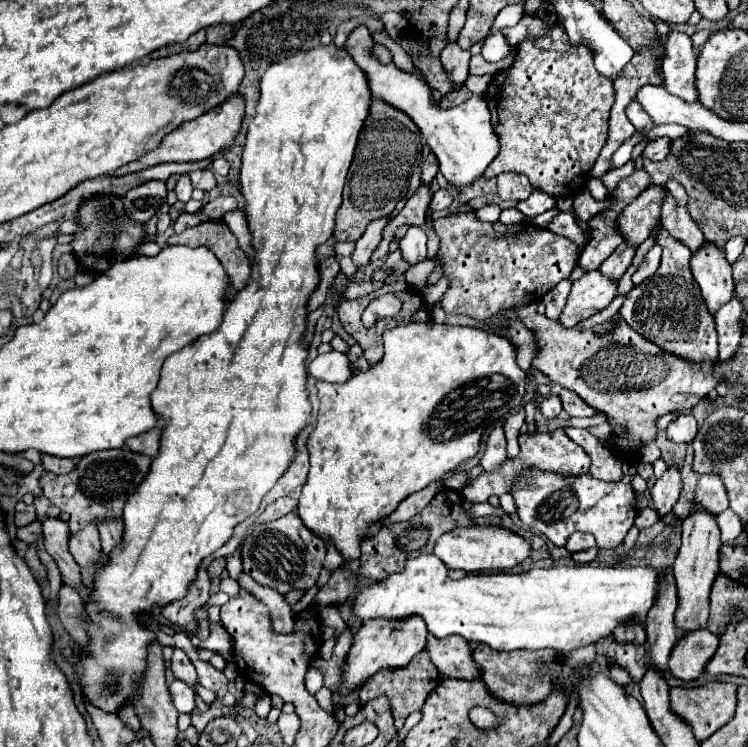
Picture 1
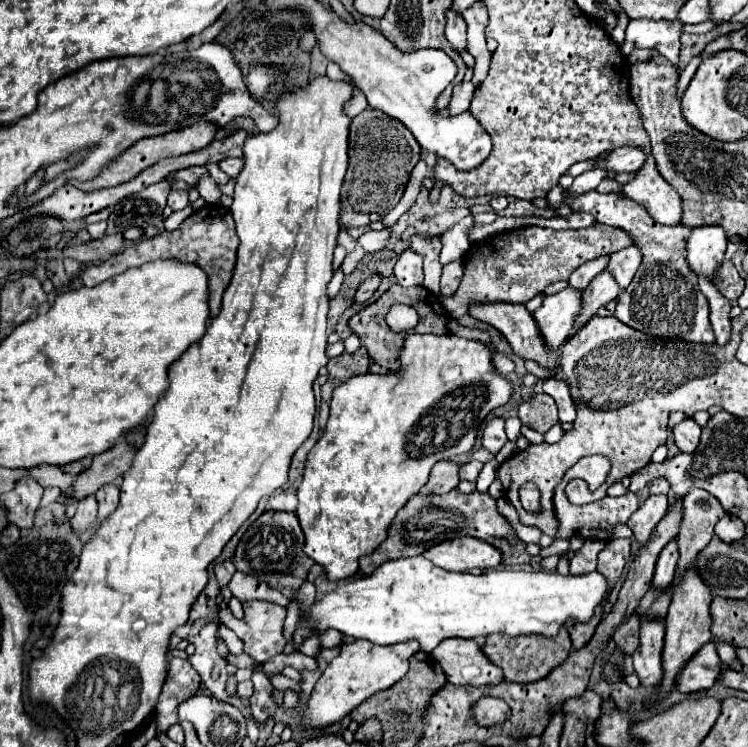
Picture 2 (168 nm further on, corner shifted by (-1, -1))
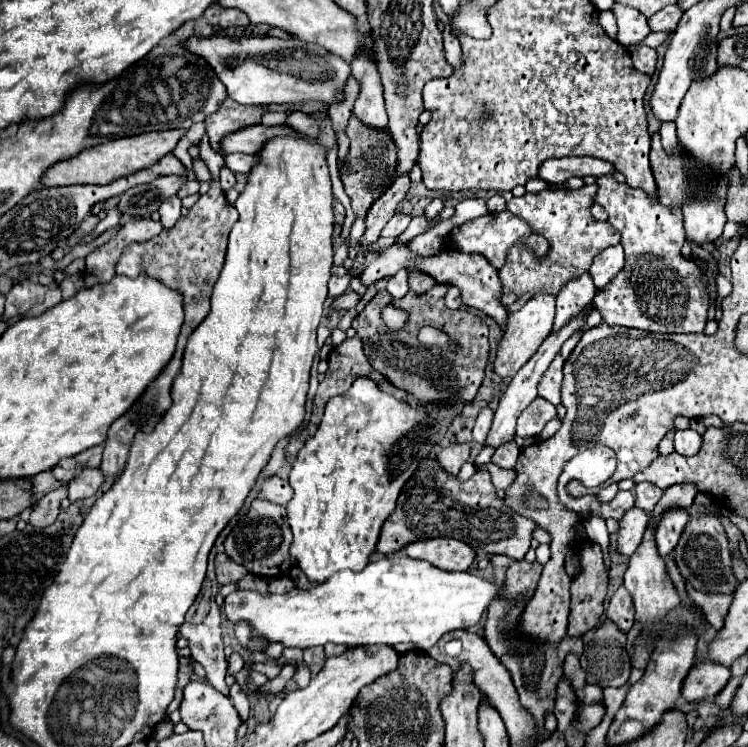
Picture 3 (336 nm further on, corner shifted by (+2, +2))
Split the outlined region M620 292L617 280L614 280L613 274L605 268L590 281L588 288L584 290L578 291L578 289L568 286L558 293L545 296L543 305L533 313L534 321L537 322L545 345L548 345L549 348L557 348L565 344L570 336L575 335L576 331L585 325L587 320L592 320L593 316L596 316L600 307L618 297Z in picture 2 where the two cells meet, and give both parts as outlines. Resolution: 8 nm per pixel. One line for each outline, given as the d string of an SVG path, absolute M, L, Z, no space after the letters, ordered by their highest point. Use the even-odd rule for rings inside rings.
M607 268L596 275L590 281L588 288L584 289L582 294L582 313L578 314L576 325L574 325L570 336L575 335L576 331L585 325L587 320L592 320L593 316L596 316L600 307L618 297L620 292L617 280L614 280L613 274Z
M568 286L558 293L545 296L543 305L533 313L542 340L549 348L560 347L570 338L578 314L582 313L583 292Z

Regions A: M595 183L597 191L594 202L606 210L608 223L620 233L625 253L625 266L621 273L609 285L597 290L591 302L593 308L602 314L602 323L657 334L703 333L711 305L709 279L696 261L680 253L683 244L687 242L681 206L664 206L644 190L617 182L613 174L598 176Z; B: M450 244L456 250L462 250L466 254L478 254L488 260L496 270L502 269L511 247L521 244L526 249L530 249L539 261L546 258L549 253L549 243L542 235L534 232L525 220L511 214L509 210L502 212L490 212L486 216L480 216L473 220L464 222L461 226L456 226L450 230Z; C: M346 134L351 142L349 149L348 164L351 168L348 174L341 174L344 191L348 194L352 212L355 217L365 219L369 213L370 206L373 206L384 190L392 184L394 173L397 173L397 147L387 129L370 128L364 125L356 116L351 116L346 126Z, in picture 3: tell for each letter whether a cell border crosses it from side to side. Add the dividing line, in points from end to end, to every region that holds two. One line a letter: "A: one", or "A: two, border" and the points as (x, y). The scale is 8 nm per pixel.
A: one
B: one
C: one

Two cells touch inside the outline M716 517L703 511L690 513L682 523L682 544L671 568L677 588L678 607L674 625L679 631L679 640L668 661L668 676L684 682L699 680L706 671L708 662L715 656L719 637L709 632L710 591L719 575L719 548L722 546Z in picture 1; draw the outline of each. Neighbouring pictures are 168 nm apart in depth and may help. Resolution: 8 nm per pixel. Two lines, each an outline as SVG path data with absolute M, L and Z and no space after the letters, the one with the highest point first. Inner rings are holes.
M703 511L690 513L682 523L682 544L671 568L677 588L678 607L674 615L674 625L679 637L688 632L707 629L709 624L710 591L719 575L719 548L722 546L716 517Z
M708 629L688 632L679 637L668 661L668 676L684 682L699 680L718 646L719 637Z

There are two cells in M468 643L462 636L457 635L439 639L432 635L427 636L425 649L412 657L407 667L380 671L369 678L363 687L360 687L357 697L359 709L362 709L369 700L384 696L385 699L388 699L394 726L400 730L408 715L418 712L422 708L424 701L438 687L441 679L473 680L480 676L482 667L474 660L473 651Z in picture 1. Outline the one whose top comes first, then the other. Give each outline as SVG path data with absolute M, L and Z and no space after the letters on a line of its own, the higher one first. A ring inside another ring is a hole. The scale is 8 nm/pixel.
M432 635L427 636L425 650L428 651L441 679L473 680L480 676L482 667L474 660L468 643L462 636L457 635L439 639Z
M422 649L412 657L407 667L380 671L377 675L369 678L358 692L359 709L362 709L369 700L384 696L385 699L388 699L394 726L397 730L400 730L404 726L404 721L408 715L418 712L422 708L424 701L438 687L440 682L440 673L437 672L436 666L432 663L428 651Z

